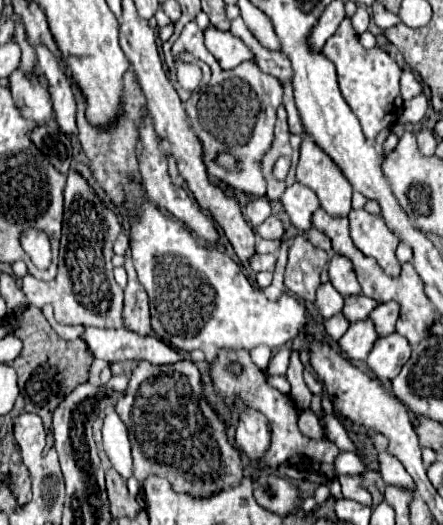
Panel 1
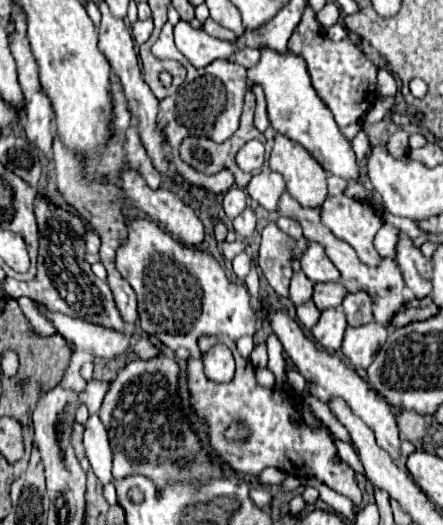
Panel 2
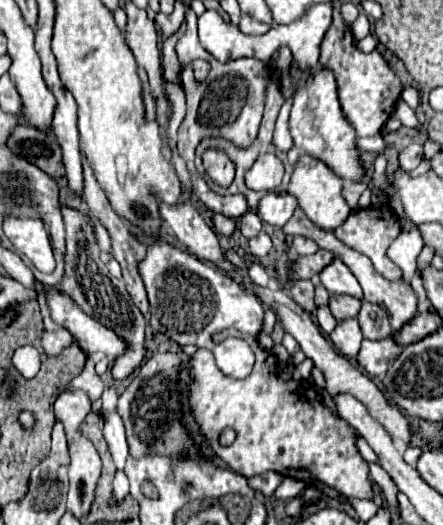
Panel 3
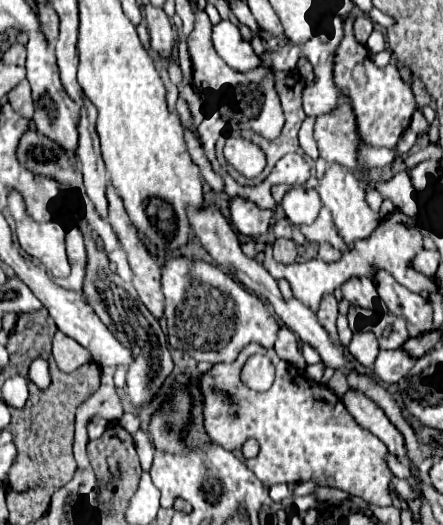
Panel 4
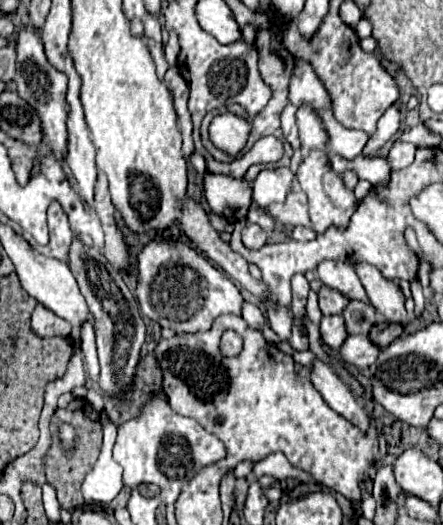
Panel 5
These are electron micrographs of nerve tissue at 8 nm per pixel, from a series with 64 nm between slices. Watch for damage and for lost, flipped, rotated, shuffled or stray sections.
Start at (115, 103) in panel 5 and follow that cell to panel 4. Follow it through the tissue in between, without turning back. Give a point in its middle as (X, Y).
(143, 147)

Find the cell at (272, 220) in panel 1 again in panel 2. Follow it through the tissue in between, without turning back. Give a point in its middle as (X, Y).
(245, 224)

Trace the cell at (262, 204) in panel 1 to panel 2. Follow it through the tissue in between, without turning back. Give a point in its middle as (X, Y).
(234, 201)

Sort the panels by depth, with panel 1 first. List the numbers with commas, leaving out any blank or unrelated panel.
1, 2, 3, 4, 5

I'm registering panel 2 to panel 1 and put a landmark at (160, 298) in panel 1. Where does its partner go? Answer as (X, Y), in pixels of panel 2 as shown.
(150, 294)

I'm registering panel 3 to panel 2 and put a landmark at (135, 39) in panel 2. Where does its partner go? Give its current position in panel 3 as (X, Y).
(159, 34)

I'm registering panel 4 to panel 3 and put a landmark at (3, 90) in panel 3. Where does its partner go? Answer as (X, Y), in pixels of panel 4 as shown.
(24, 97)

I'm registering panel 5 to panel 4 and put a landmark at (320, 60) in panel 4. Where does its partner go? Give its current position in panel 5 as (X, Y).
(310, 39)

